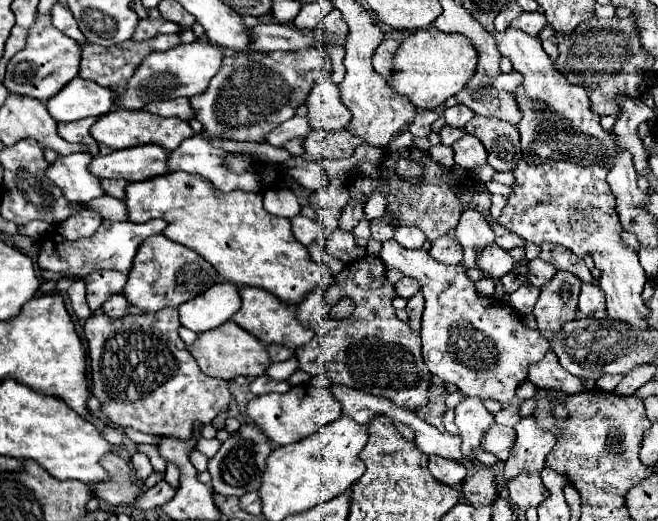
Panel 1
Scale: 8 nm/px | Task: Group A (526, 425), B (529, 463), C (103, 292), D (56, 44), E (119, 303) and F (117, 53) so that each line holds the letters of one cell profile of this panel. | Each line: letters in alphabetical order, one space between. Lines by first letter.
A B
C
D
E
F

